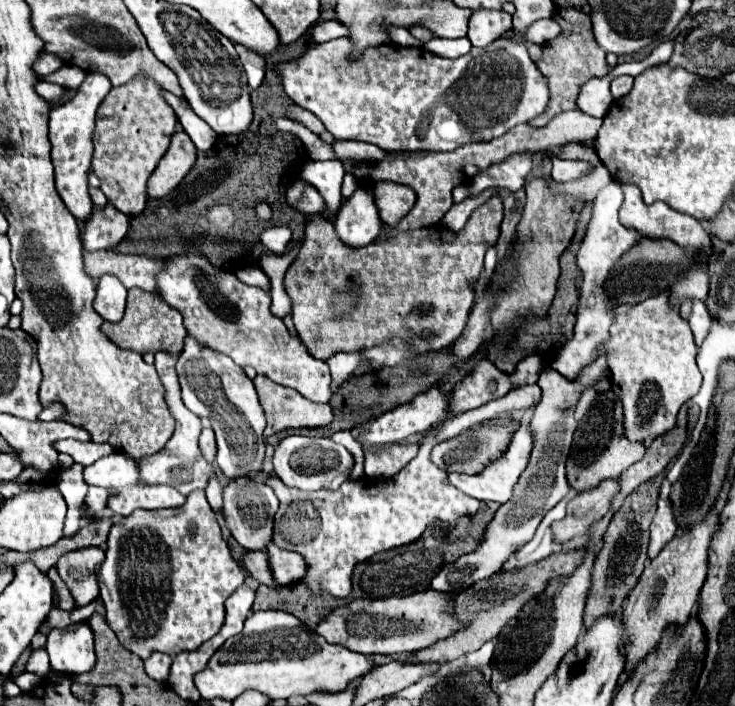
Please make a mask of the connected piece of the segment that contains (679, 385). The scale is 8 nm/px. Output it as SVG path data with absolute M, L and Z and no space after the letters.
M669 292L639 304L619 306L605 352L609 354L611 390L623 404L627 438L649 444L667 434L677 422L679 408L701 388L701 374L695 364L697 346L689 322L679 316L679 308L669 306Z

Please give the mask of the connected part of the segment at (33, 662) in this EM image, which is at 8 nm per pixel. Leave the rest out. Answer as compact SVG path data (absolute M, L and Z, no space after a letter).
M35 650L27 662L27 672L35 672L39 676L45 676L49 672L49 658L45 650Z

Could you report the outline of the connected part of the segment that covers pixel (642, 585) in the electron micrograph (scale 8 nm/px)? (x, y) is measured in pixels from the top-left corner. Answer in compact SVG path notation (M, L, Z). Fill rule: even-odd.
M709 512L707 518L697 522L689 532L677 532L677 536L659 552L659 556L647 562L635 590L631 590L627 604L623 606L623 618L627 618L627 626L631 626L631 646L627 646L627 666L623 670L623 678L619 684L627 682L639 662L647 658L653 650L657 650L661 642L661 634L667 626L683 628L687 618L691 618L693 608L699 598L699 590L705 582L707 574L707 550L717 530L719 514Z

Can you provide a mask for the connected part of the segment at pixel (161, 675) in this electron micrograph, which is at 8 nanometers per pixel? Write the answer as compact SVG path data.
M155 652L155 654L151 654L151 658L145 660L145 672L147 672L153 680L157 680L157 682L167 682L171 662L173 662L171 656L161 654L161 652Z

